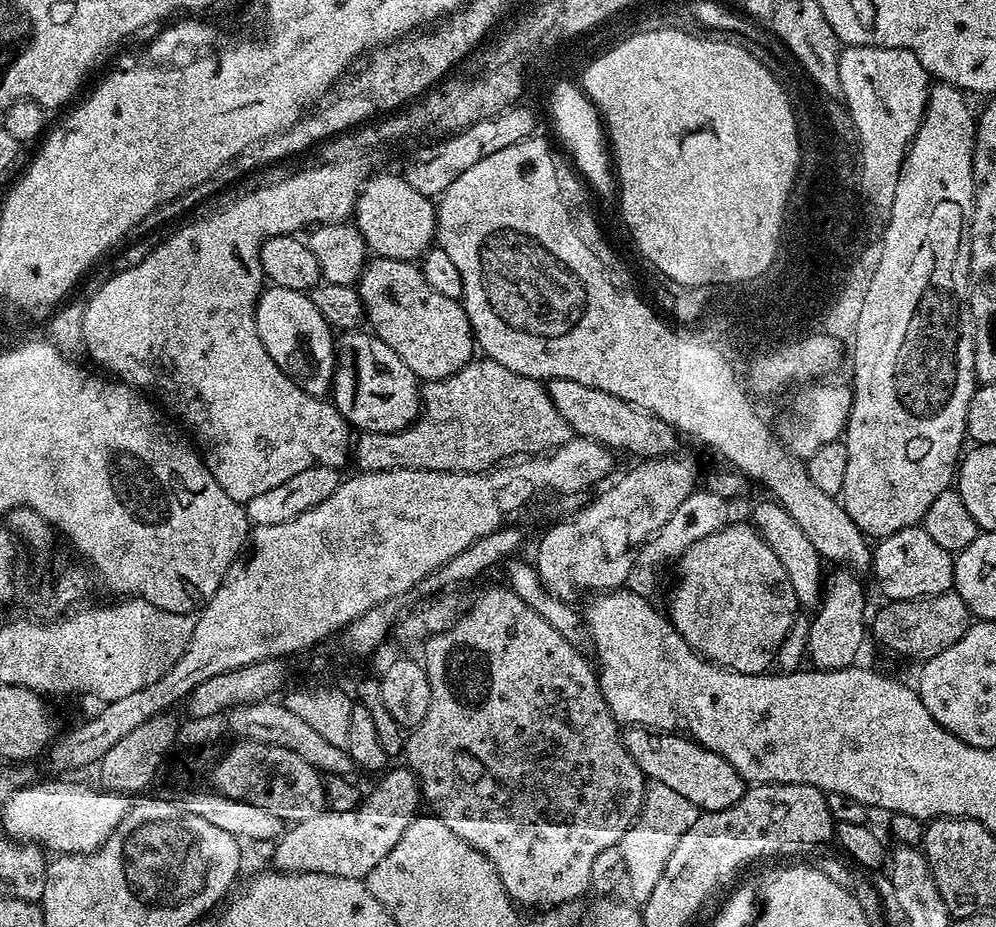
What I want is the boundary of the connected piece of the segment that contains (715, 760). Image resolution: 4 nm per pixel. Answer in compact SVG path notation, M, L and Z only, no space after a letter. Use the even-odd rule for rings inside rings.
M630 726L623 731L622 738L627 753L647 779L666 784L701 811L728 809L744 796L746 781L741 775L720 755L685 735L653 733L646 728Z

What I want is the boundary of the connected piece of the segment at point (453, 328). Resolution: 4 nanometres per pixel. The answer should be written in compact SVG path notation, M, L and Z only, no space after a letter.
M369 259L358 281L369 329L424 382L445 380L474 359L474 337L461 301L438 294L410 260Z

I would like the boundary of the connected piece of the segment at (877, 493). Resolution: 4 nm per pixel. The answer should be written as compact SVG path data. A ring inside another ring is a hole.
M936 82L928 89L928 104L925 106L917 134L905 154L897 189L894 192L893 206L882 228L887 235L887 240L884 242L886 251L884 251L883 259L880 260L874 279L871 280L870 289L865 290L865 300L862 302L863 315L858 321L858 336L850 341L850 347L852 347L852 380L850 379L852 409L848 415L848 426L844 429L842 437L846 446L846 482L842 482L840 496L846 514L854 518L858 530L862 530L869 538L883 538L903 528L919 525L924 519L926 510L930 510L930 502L934 502L938 494L949 491L953 487L968 431L968 403L978 387L974 370L972 311L968 305L970 213L972 201L976 198L976 179L972 176L972 151L976 145L977 117L974 112L972 116L964 99L966 99L965 93L952 84Z

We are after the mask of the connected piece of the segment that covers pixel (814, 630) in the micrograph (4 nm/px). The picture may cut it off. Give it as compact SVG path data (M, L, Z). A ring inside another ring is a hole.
M836 566L831 569L832 573L827 573L826 579L822 584L822 595L820 603L815 609L808 625L808 654L807 659L812 660L811 667L821 672L830 670L842 670L851 668L857 663L860 656L860 647L866 640L866 616L864 620L864 588L860 585L861 577L850 568Z

